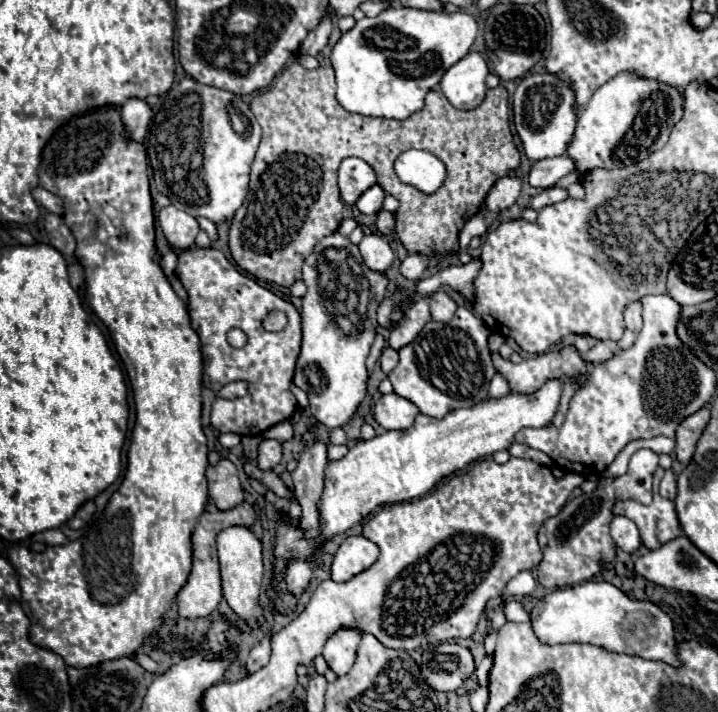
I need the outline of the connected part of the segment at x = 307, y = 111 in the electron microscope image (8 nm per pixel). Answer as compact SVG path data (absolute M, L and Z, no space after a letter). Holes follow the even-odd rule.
M293 60L289 66L285 66L285 70L277 76L275 84L263 92L263 94L257 94L253 100L251 100L251 110L259 122L259 126L263 128L263 136L261 136L261 142L259 142L259 148L257 148L257 156L251 164L251 182L249 182L249 192L247 192L247 198L245 202L241 204L241 208L235 212L233 220L231 220L231 226L229 226L229 250L231 250L231 256L233 260L237 262L239 268L243 268L245 272L249 272L251 276L255 276L257 280L263 280L263 282L273 282L273 284L279 284L279 286L291 286L293 282L301 280L301 264L303 264L303 258L307 258L307 254L311 254L311 250L315 248L315 244L325 238L327 234L333 234L339 224L343 222L345 218L345 206L341 202L341 196L339 196L339 188L337 188L337 168L341 164L343 158L347 156L359 156L361 160L365 160L377 174L377 184L387 192L391 194L393 198L399 200L399 208L395 212L395 232L401 240L401 244L409 250L409 252L425 252L425 254L431 254L431 252L457 252L457 236L459 236L459 230L463 228L463 224L475 214L475 210L479 210L479 206L483 204L489 188L495 184L495 180L499 180L503 174L509 174L513 172L517 166L519 166L519 150L515 148L513 144L513 136L511 136L511 130L509 130L509 94L503 86L497 86L493 90L487 90L487 96L485 100L473 108L473 110L459 110L455 106L451 106L447 102L447 98L439 92L439 90L431 90L427 92L425 96L425 106L423 110L415 112L411 118L407 120L387 120L387 118L367 118L367 116L359 116L359 114L351 114L347 110L343 110L335 98L335 72L331 66L319 66L317 70L307 70L303 68L297 60ZM409 148L419 148L419 150L427 150L431 154L435 154L437 158L441 158L447 166L447 178L445 178L445 184L431 196L425 196L425 194L419 194L419 190L413 190L411 186L399 182L397 174L393 172L393 162L395 158L403 152L403 150L409 150Z

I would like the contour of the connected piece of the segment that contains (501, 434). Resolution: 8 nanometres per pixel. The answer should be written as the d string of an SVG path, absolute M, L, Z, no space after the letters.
M549 378L531 394L511 390L503 398L485 398L471 408L453 410L439 420L419 414L407 430L389 430L371 440L357 442L343 460L331 462L325 468L321 538L329 540L335 534L347 532L381 504L397 504L425 496L445 476L497 450L507 450L521 428L545 428L559 410L563 384L565 378Z

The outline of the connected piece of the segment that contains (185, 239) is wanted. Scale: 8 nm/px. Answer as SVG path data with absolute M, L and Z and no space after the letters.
M165 206L159 212L159 226L165 234L165 238L177 248L177 250L185 250L195 246L195 236L199 232L199 224L197 220L175 208L175 206Z

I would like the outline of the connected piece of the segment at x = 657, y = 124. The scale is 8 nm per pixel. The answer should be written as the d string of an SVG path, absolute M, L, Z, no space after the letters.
M619 74L609 82L605 82L591 96L589 104L579 112L573 140L567 146L567 156L575 162L581 174L587 174L595 168L611 170L611 168L623 168L635 164L637 160L643 160L655 150L665 146L671 126L675 126L675 122L679 122L681 116L683 116L683 98L679 96L677 90L671 90L671 86L663 86L661 82L643 82L633 74Z

